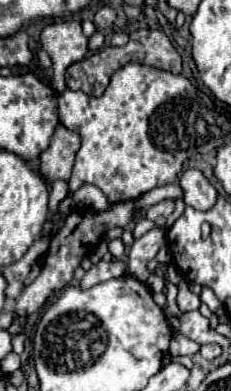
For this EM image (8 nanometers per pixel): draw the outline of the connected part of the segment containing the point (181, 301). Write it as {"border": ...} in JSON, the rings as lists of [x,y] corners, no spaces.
{"border":[[[181,281],[177,287],[179,287],[179,295],[177,295],[177,305],[179,305],[179,309],[181,309],[183,313],[185,313],[185,311],[195,311],[195,309],[199,309],[201,301],[199,301],[197,295],[193,295],[193,293],[187,289],[187,281]]]}

